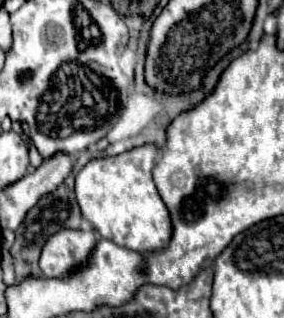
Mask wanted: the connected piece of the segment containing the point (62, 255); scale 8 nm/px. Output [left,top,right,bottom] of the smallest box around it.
[40,231,96,277]

